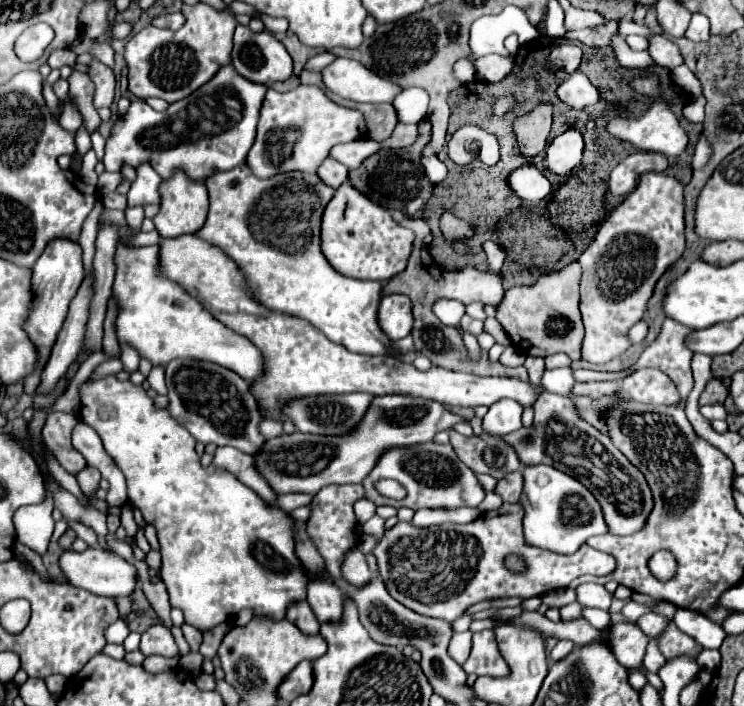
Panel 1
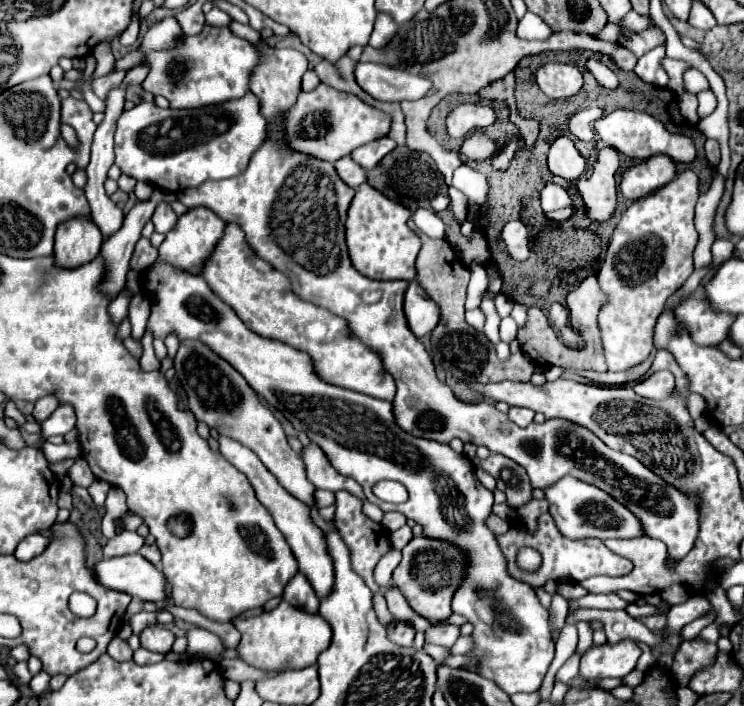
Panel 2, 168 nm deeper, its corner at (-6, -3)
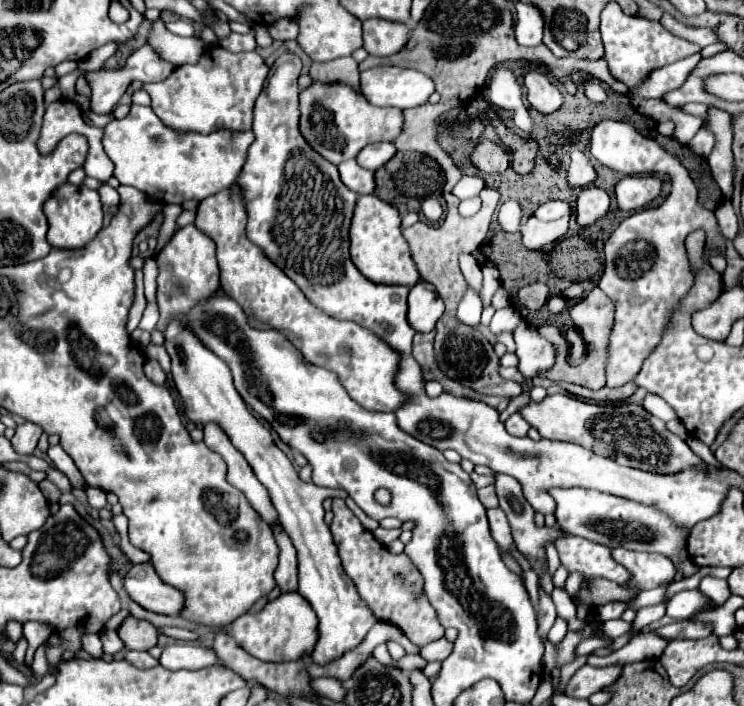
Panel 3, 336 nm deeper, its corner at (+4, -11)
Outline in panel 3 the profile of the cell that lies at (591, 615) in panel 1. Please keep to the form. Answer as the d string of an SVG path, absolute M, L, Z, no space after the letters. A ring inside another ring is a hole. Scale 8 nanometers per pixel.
M648 631L648 633L640 633L638 637L632 637L628 645L624 645L618 651L612 651L606 657L590 655L588 663L592 667L594 665L596 667L604 667L604 665L626 665L626 663L632 663L632 661L642 661L646 657L658 659L666 645L668 645L666 639L660 639L654 631Z

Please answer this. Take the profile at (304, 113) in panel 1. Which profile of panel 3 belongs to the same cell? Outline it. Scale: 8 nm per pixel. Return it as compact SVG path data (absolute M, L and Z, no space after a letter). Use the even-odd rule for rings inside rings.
M314 81L300 93L300 131L306 141L330 163L338 165L354 159L360 149L376 141L394 141L402 133L404 115L394 107L374 107L366 97L348 83L320 83Z

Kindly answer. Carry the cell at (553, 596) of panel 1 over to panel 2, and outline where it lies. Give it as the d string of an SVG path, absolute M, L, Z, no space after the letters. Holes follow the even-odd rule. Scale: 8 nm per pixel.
M574 609L568 613L566 623L574 625L578 621L600 621L606 627L608 641L620 639L636 639L638 643L646 643L652 649L662 645L662 639L656 637L650 629L646 629L640 621L632 619L626 611L606 611L606 609Z

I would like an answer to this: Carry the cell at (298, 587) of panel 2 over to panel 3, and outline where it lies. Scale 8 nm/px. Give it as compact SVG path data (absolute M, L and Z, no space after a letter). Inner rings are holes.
M272 525L276 543L280 547L280 565L274 573L276 585L282 589L282 593L286 591L296 591L298 587L298 559L296 559L296 549L290 541L290 537L284 533L284 529L280 525Z

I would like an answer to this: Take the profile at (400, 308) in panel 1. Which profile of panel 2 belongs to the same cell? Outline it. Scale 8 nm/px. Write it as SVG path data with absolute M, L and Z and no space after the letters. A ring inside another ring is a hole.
M410 283L404 295L404 315L408 319L408 327L416 337L424 337L438 325L440 311L432 299L418 287L418 283Z

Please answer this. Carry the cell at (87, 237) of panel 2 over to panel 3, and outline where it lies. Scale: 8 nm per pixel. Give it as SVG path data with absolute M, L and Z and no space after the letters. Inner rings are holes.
M64 183L54 189L54 195L44 203L44 213L48 217L48 243L60 249L74 249L82 247L102 229L102 203L98 191L88 189L86 185L72 185Z

